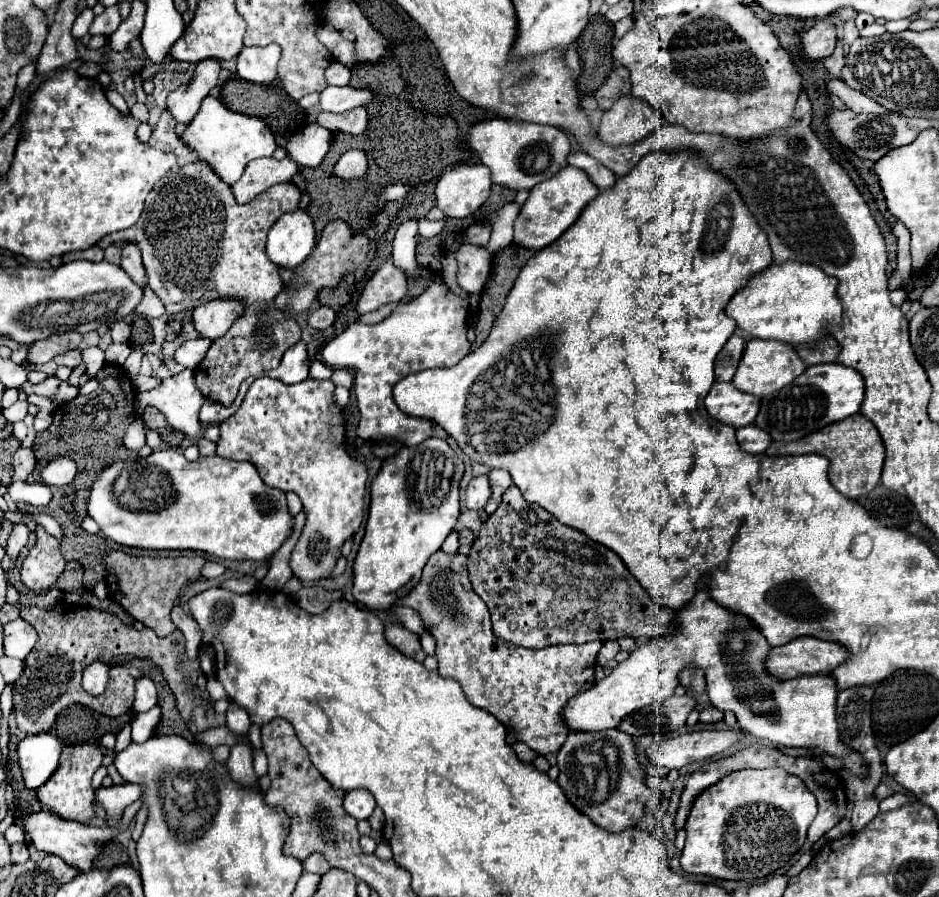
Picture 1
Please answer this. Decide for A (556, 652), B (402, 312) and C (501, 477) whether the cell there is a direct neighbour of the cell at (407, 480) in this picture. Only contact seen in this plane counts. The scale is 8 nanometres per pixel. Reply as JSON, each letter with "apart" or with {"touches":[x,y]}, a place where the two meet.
{"A":{"touches":[420,577]},"B":{"touches":[418,443]},"C":"apart"}

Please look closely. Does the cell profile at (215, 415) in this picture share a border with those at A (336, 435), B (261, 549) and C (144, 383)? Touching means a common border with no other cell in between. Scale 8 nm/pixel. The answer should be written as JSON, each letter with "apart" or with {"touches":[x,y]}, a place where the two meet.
{"A":{"touches":[240,403]},"B":"apart","C":"apart"}

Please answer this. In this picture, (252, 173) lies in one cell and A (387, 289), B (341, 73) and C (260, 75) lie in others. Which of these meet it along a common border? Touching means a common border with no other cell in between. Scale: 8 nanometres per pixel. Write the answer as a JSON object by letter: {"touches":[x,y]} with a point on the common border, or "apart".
{"A":"apart","B":"apart","C":"apart"}

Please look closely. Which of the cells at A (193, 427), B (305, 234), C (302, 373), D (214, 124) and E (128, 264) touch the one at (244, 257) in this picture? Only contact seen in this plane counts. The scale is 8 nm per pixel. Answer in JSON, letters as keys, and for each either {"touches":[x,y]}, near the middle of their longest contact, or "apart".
{"A":{"touches":[197,386]},"B":{"touches":[268,233]},"C":{"touches":[282,357]},"D":{"touches":[205,161]},"E":{"touches":[142,260]}}

